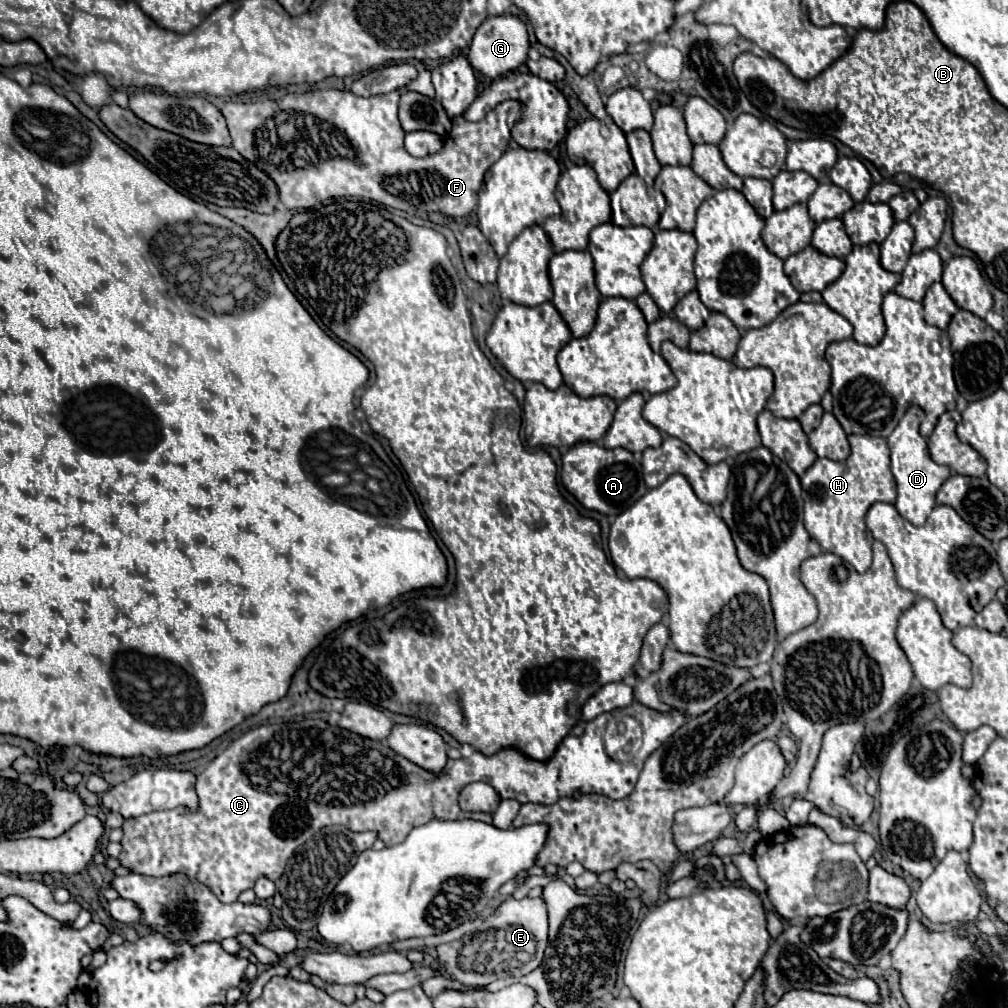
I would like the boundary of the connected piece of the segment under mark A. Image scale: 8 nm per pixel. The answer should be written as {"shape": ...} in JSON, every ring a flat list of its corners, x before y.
{"shape":[[581,442,567,450,563,456,561,482,579,500,579,504,605,516,625,512,631,504,635,504,635,500,639,500,639,496,647,492,641,476,641,464,635,460,635,456,625,448,607,450,597,442]]}

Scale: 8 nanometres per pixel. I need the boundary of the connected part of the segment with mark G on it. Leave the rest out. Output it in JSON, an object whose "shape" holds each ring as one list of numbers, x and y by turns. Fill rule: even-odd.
{"shape":[[503,14,503,16,489,16,477,28,477,32,473,36,473,42,469,46,469,56,467,58,477,72,481,72,489,78,499,78,507,72,515,72,527,60,527,52,529,52,527,26,517,16]]}

